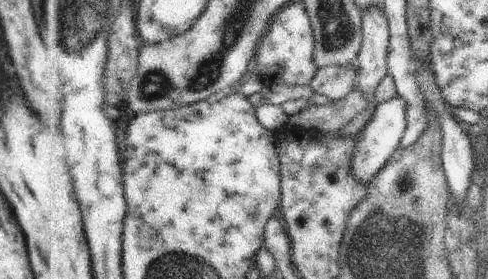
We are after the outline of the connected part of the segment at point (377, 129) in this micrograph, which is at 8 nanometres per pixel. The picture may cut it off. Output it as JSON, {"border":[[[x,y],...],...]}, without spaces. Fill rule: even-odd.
{"border":[[[402,96],[381,103],[372,119],[366,124],[357,139],[357,151],[353,159],[353,173],[361,184],[370,185],[375,177],[391,162],[393,155],[400,151],[407,127],[409,103]]]}

